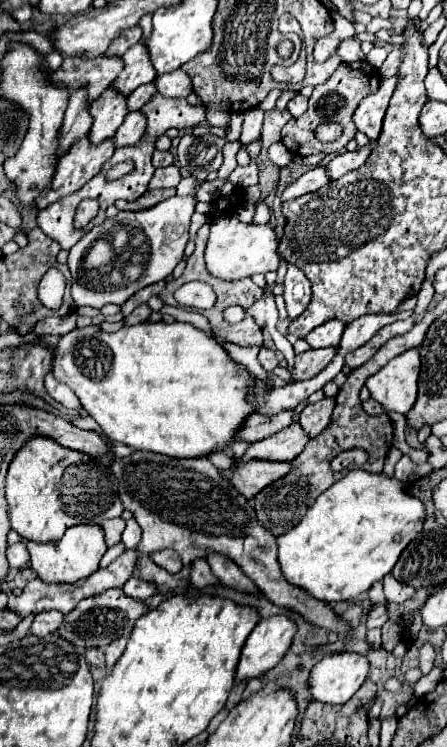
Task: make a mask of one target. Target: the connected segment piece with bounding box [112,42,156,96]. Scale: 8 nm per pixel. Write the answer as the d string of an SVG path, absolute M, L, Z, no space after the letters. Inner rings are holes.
M138 42L130 50L126 50L126 54L122 56L122 62L124 62L124 70L114 80L112 90L120 92L124 96L132 94L138 86L148 84L148 82L152 82L156 78L156 72L152 68L150 56L148 56L146 46L142 42Z

